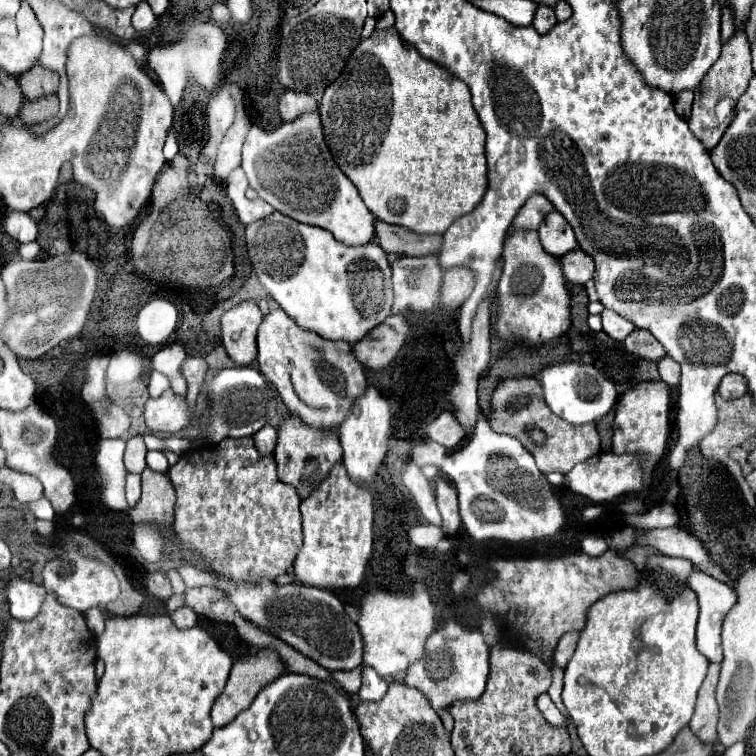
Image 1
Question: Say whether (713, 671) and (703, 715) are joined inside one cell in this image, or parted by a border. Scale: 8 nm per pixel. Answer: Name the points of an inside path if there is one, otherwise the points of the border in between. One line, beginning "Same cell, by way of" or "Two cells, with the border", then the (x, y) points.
Same cell, by way of (706, 693)

